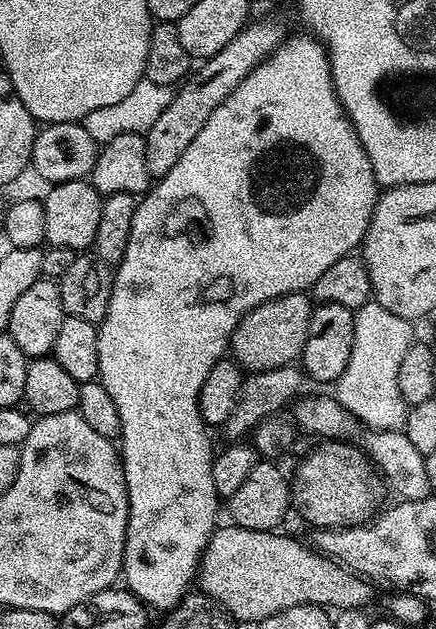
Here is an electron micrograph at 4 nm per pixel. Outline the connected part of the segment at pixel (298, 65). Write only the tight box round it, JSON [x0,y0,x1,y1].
[97,33,379,613]

